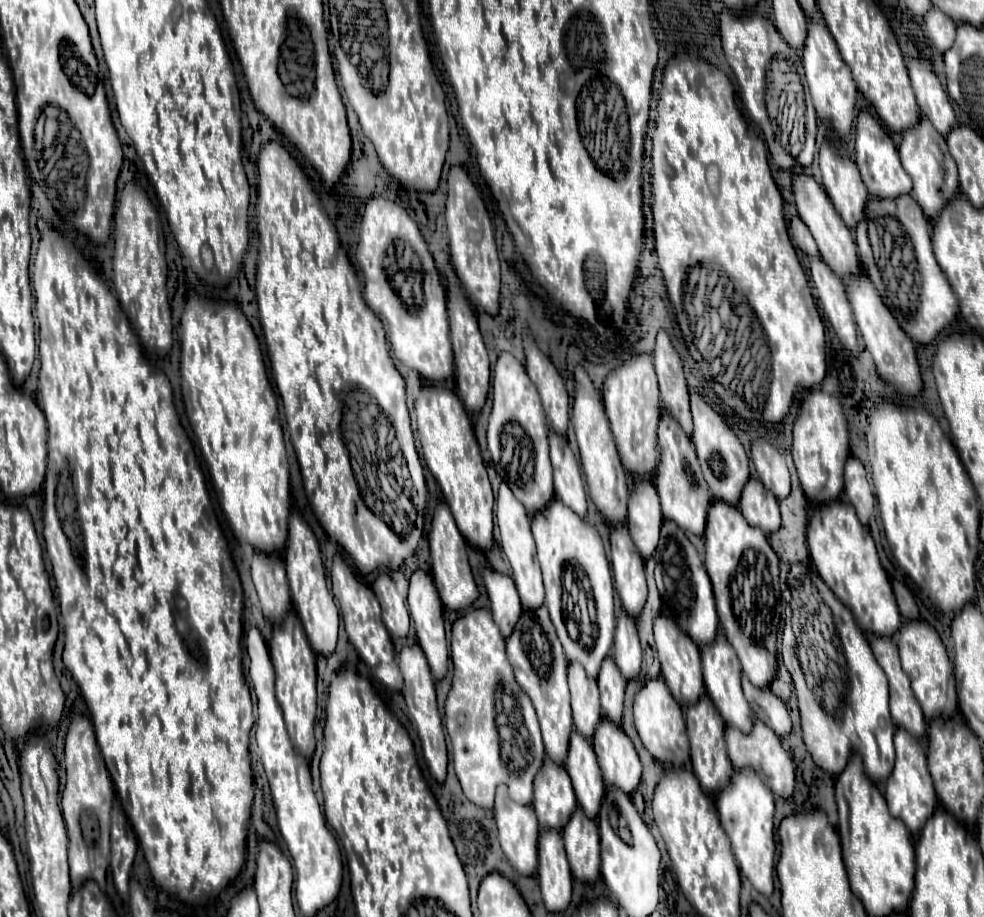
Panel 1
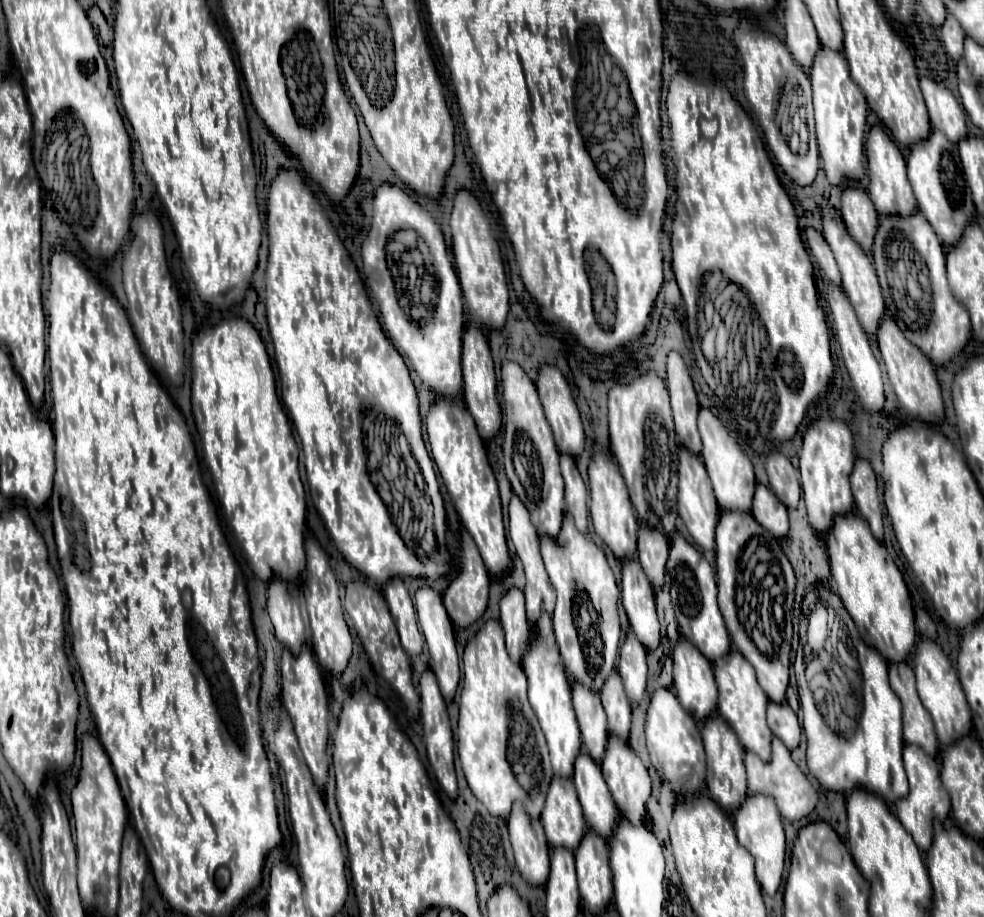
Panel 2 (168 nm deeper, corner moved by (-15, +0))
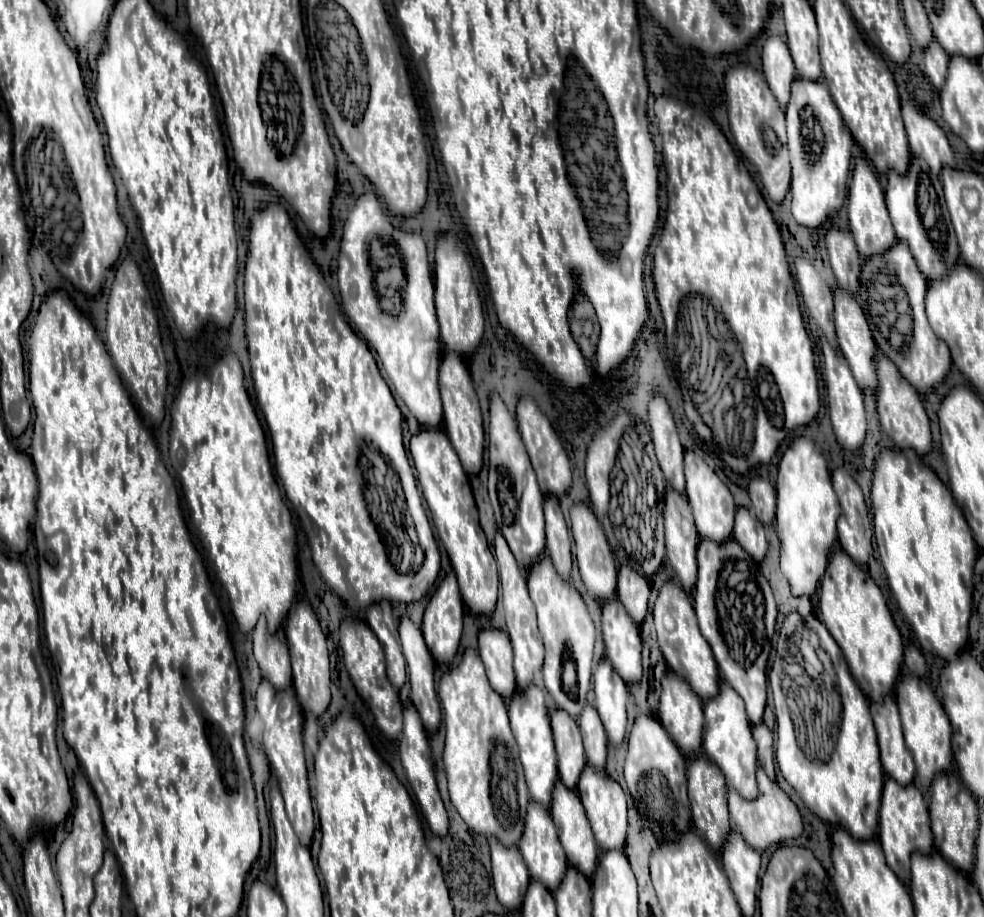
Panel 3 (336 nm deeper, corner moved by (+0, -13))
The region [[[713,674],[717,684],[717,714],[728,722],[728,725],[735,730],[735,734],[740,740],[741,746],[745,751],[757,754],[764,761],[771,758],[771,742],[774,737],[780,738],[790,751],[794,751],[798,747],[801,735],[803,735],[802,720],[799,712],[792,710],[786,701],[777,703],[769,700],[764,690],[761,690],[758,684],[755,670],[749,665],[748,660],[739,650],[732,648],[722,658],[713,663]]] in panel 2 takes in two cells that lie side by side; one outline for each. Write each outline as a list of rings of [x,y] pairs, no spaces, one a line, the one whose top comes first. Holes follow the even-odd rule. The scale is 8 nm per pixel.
[[[732,648],[722,658],[713,663],[713,674],[717,684],[717,714],[735,730],[745,751],[757,754],[764,761],[771,758],[771,742],[774,738],[768,727],[768,695],[761,690],[755,670],[739,650]]]
[[[769,700],[767,721],[773,736],[780,738],[790,751],[798,747],[801,735],[804,734],[801,716],[786,701],[777,703]]]

